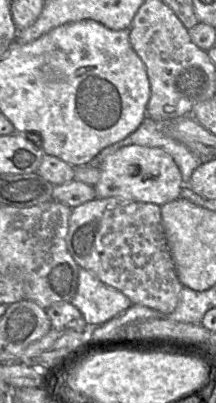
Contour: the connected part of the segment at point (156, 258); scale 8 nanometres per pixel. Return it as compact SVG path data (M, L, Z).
M96 197L72 208L66 243L69 253L79 267L87 269L103 283L124 293L132 304L141 304L164 314L170 314L177 308L183 285L177 276L167 246L161 206L116 197Z

